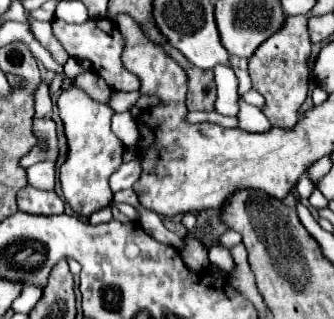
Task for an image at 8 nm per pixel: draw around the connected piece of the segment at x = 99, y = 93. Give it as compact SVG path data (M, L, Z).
M86 71L78 77L74 77L74 83L76 83L76 87L82 87L88 95L94 95L94 99L102 101L102 103L108 103L108 99L114 93L114 89L108 87L106 81L100 75L96 75L94 71Z

